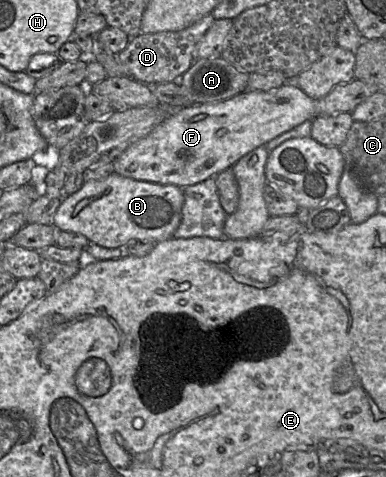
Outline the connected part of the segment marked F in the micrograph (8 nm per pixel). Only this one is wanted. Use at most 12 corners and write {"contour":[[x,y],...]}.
{"contour":[[289,80],[183,107],[114,161],[185,188],[317,116]]}

